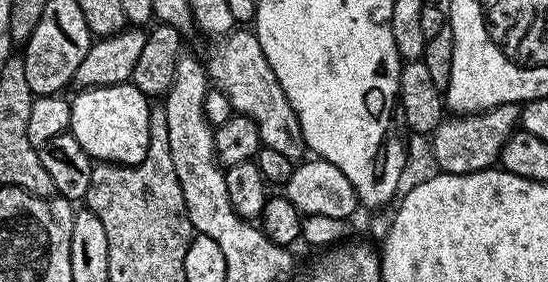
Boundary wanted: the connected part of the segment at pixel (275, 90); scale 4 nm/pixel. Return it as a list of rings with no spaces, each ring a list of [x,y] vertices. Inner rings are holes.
[[[234,31],[217,43],[219,45],[215,47],[210,61],[205,62],[213,88],[228,95],[235,114],[253,119],[265,148],[280,151],[280,155],[287,157],[291,163],[301,162],[308,150],[300,131],[300,119],[296,119],[296,111],[292,111],[292,103],[288,103],[284,87],[280,87],[280,79],[276,79],[276,71],[272,71],[272,67],[268,67],[268,59],[264,59],[264,47],[260,47],[257,33]]]

